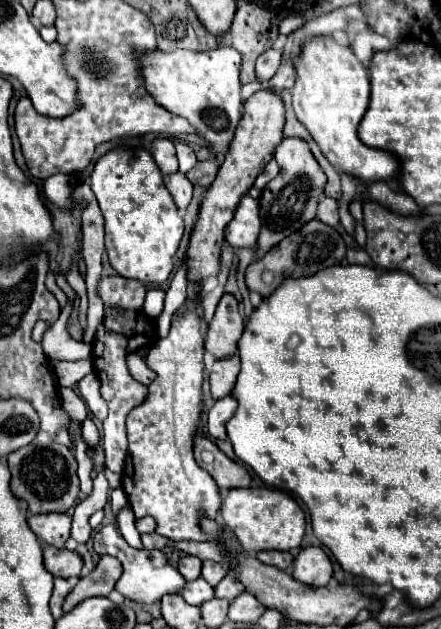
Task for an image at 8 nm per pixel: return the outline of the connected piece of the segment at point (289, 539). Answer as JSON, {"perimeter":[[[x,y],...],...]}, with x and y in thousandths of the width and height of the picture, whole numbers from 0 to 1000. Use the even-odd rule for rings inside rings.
{"perimeter":[[[612,774],[522,777],[503,797],[499,822],[562,879],[585,879],[599,873],[626,876],[676,873],[694,838],[689,812],[680,809],[680,803],[653,784]]]}

